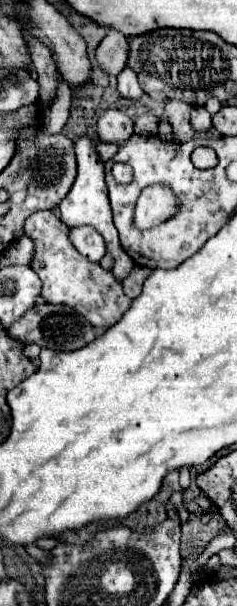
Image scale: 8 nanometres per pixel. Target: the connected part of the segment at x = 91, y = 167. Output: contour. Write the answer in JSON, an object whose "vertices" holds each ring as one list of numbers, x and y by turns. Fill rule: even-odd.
{"vertices":[[79,138,75,142,75,152,77,152,77,178,73,188,69,190,69,194,63,198,63,202,59,204,61,210,61,222,67,224,69,228,79,228,79,226,93,226,103,238,105,238,107,254,113,256,113,268,111,272,115,274,115,278,125,280,131,270,133,270,133,260,121,250,119,238,117,238,117,230,111,218,111,208,109,208,109,198,107,198,107,186,105,186,105,174,103,174,103,162,99,160,95,146,89,142,89,138]]}

